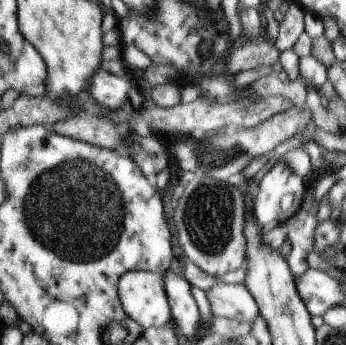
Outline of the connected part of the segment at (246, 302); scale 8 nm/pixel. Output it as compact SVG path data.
M220 281L206 294L212 314L216 317L252 324L260 316L259 305L245 284L225 284Z

